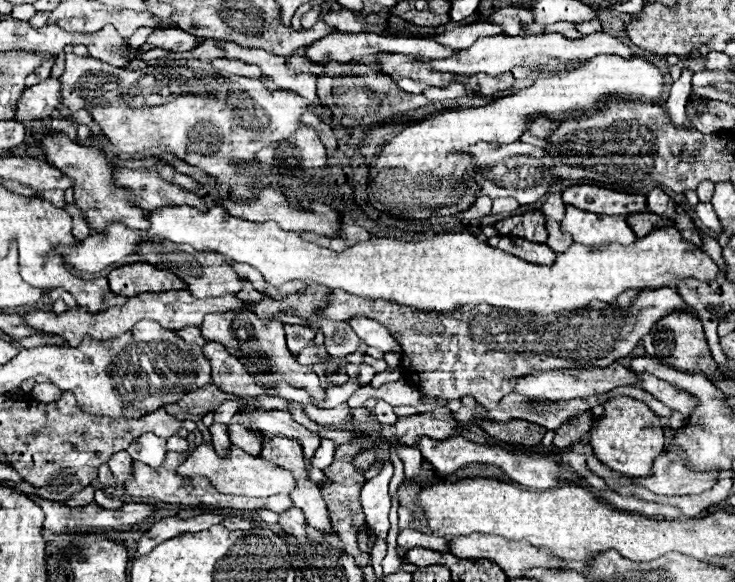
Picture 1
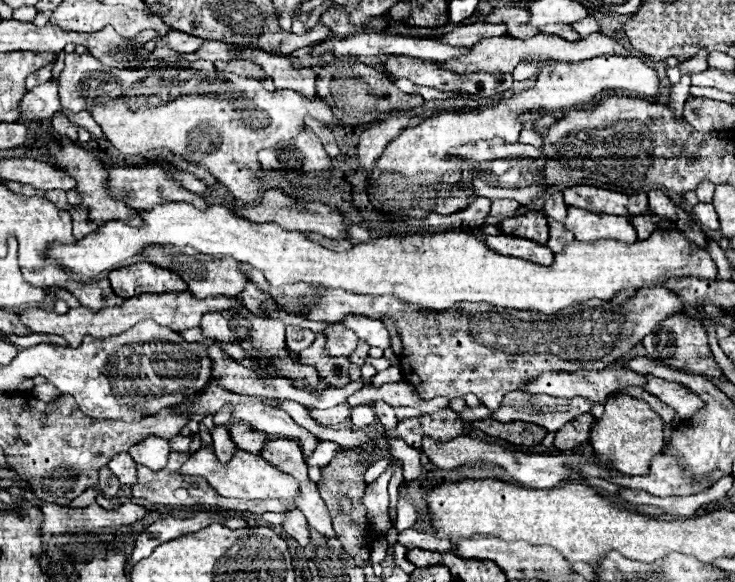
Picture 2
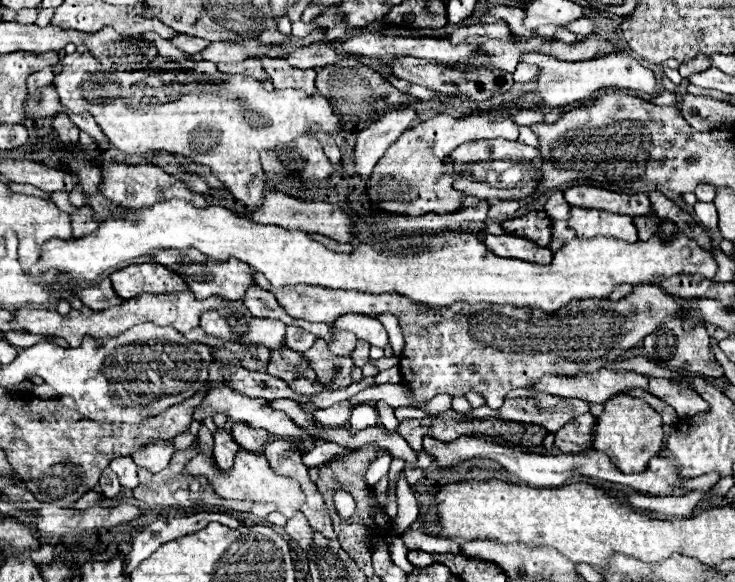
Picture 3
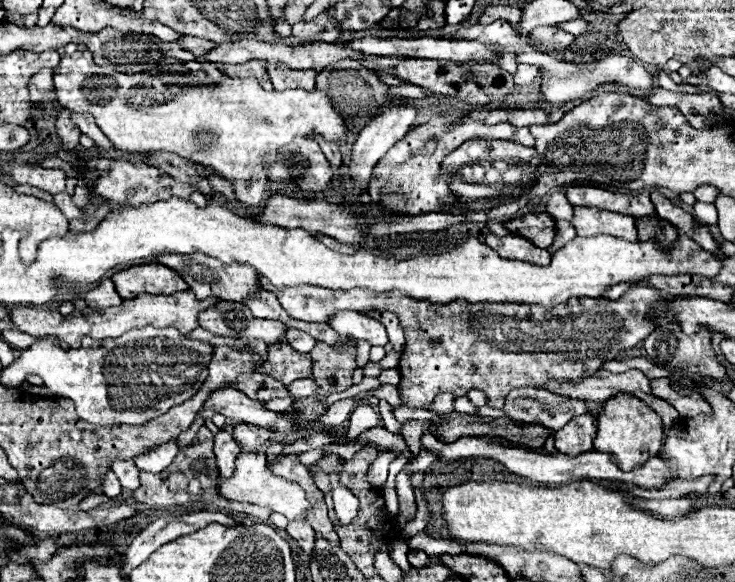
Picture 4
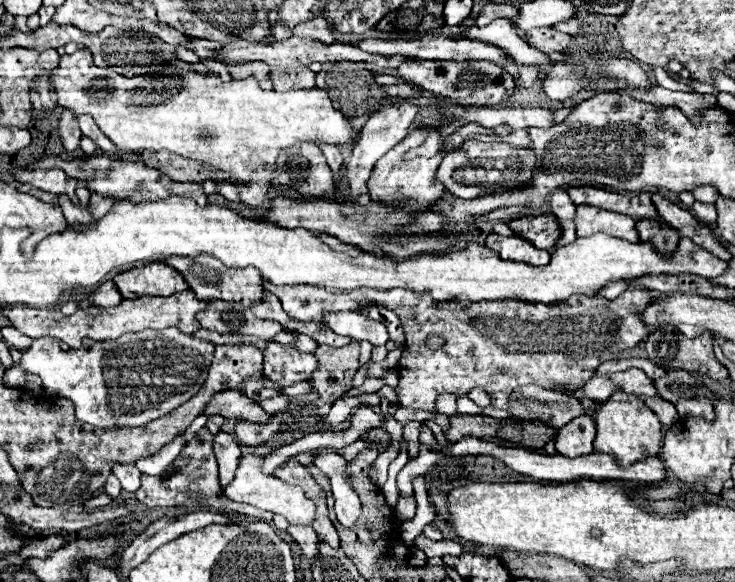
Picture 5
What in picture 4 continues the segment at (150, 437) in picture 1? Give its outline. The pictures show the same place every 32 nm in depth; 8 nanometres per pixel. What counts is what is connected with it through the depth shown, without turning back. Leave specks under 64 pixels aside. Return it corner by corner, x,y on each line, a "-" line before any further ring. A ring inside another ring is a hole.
172,440
172,442
166,442
162,446
158,446
156,450
148,452
148,454
142,454
138,456
134,462
136,466
142,470
142,472
150,472
150,474
160,474
162,470
166,470
172,462
172,458
180,452
180,446
178,446
178,440

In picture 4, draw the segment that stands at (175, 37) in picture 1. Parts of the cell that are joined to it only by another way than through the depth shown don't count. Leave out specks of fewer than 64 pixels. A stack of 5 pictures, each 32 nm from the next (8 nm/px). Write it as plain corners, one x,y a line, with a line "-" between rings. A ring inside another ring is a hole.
182,36
178,40
178,44
182,48
186,48
188,52
196,54
196,56
204,56
204,54
208,54
208,50
212,50
212,46
216,46
216,44
208,42
208,40
204,40
204,38
192,38
192,36

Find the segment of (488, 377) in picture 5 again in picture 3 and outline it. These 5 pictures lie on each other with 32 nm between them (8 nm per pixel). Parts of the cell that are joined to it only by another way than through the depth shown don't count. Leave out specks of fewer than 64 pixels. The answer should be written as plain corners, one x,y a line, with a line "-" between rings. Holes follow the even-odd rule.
254,272
254,280
262,290
276,294
280,306
292,316
308,322
326,322
332,324
340,314
356,312
356,314
380,314
390,312
400,320
400,328
404,332
404,352
400,356
400,374
402,384
408,388
412,396
412,406
422,406
430,402
438,394
464,396
470,390
476,390
484,396
486,406
498,410
502,408
504,396
510,390
526,388
540,382
542,374
560,374
560,376
578,376
582,372
602,370
606,362
616,360
622,352
634,348
648,334
652,334
666,316
674,316
678,310
678,302
674,296
668,296
658,286
636,286
628,296
618,302
588,298
584,302
572,302
562,306
554,314
542,314
542,310
528,310
518,306
488,306
488,304
469,304
464,301
444,306
444,310
432,310
428,306
416,306
408,302
408,298
400,298
400,294
360,294
358,290
324,290
320,286
298,284
284,286
280,290
272,285
264,274

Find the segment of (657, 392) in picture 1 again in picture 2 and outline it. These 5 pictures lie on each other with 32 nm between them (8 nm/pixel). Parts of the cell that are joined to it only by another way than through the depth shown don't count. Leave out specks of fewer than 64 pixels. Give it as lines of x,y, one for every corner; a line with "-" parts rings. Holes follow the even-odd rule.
646,376
646,390
660,398
664,404
672,406
676,410
678,416
684,416
684,418
690,418
694,414
694,410
702,410
704,408
704,402
692,394
686,386
680,386
676,382
668,382
668,380
662,380
662,378
652,378
652,376

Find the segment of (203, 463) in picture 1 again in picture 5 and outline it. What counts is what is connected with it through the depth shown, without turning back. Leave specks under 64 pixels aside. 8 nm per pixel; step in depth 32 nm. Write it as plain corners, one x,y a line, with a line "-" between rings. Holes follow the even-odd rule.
242,456
238,470
236,470
236,478
224,488
224,494
234,502
252,504
260,510
280,514
288,520
288,524
310,526
310,522
316,518
316,504
310,498
306,498
306,494
298,486
292,486
274,476
262,474
260,466
262,466
262,456

